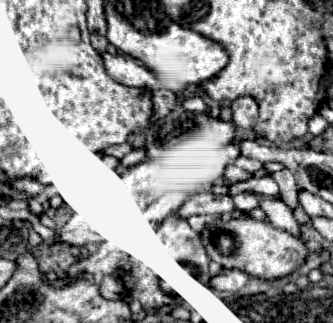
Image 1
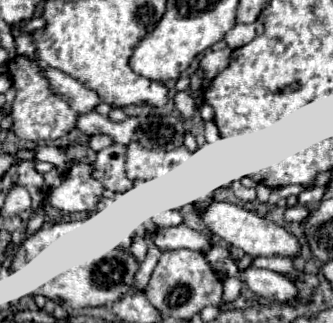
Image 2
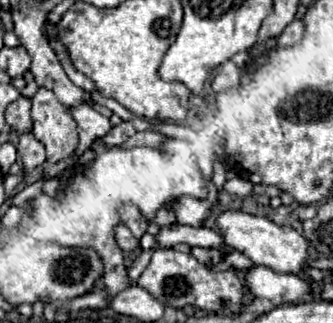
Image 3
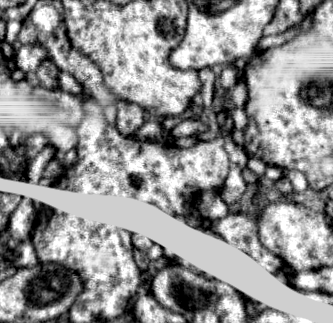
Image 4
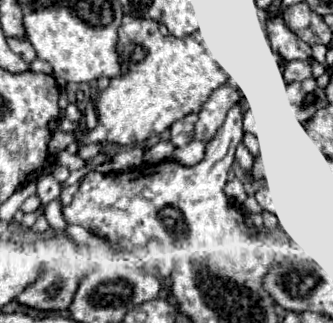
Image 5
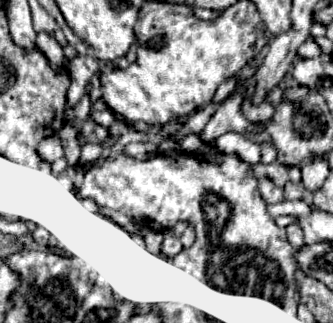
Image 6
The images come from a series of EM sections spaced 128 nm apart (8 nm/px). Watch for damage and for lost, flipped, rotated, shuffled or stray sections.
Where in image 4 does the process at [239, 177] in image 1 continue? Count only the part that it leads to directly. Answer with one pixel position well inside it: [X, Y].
[140, 241]

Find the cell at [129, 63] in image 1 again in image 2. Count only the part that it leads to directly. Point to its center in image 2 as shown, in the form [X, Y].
[212, 64]

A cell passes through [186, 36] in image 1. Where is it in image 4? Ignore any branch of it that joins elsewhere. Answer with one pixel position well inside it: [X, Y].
[230, 0]

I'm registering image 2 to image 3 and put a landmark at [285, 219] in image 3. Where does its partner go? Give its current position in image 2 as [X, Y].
[295, 220]

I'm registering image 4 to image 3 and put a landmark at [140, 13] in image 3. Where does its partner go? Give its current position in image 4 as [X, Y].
[140, 3]

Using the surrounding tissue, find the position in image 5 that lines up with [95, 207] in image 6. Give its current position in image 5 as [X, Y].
[55, 236]

